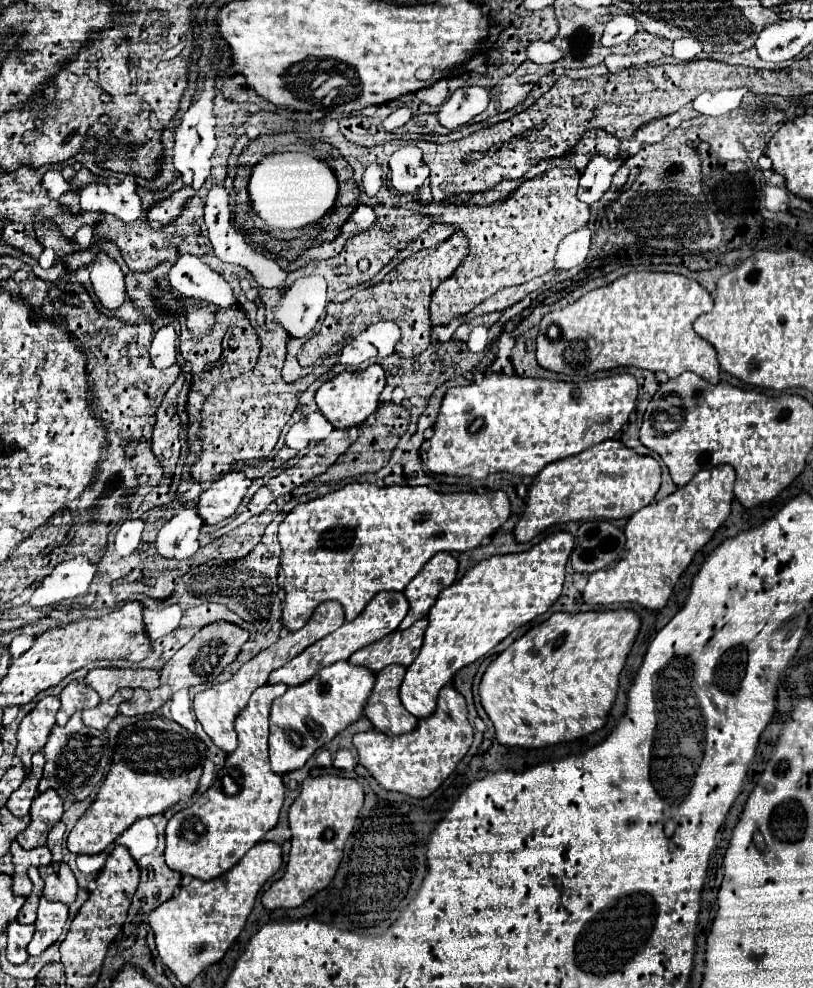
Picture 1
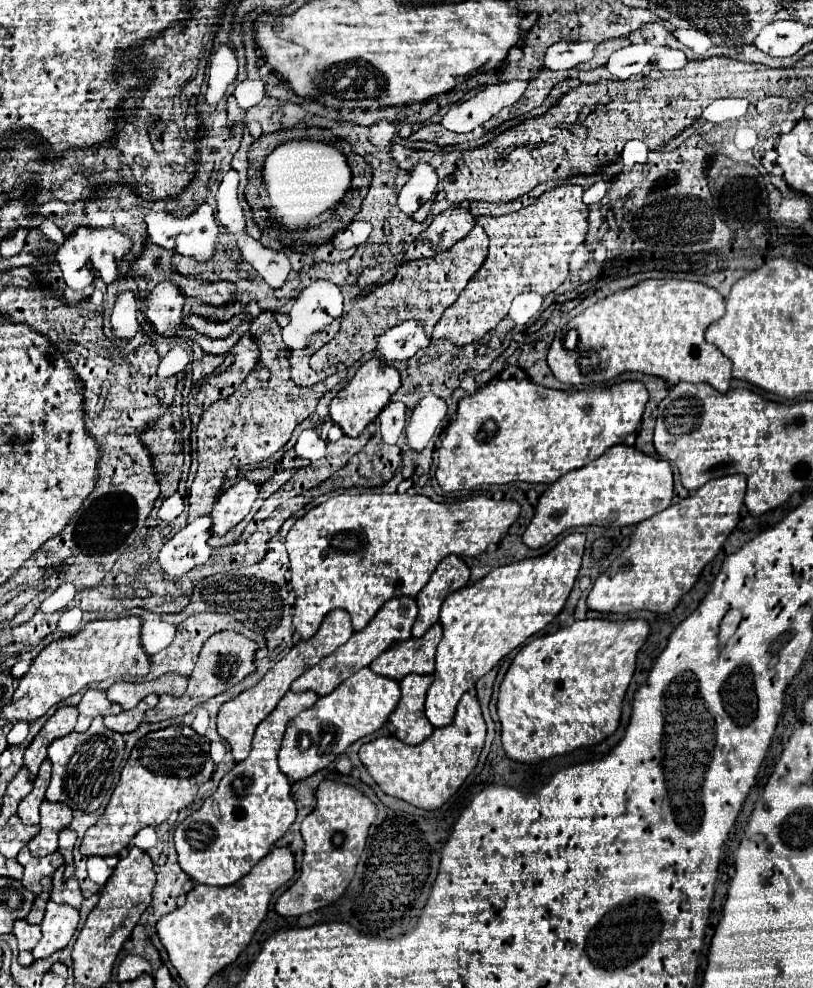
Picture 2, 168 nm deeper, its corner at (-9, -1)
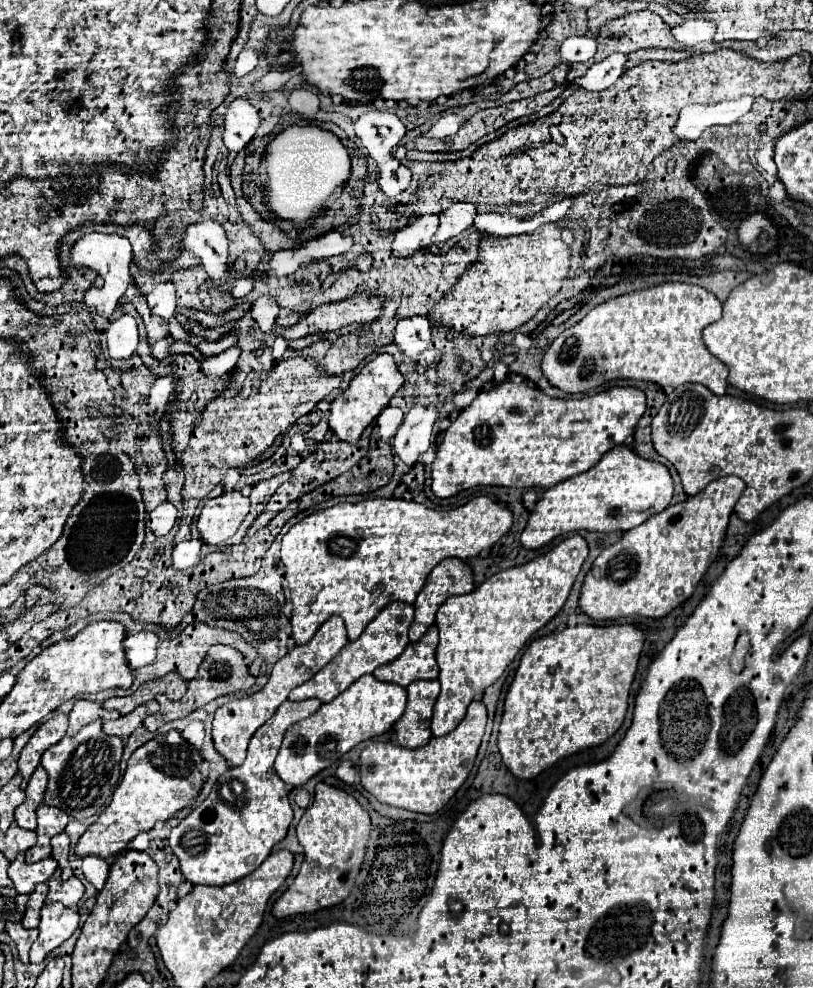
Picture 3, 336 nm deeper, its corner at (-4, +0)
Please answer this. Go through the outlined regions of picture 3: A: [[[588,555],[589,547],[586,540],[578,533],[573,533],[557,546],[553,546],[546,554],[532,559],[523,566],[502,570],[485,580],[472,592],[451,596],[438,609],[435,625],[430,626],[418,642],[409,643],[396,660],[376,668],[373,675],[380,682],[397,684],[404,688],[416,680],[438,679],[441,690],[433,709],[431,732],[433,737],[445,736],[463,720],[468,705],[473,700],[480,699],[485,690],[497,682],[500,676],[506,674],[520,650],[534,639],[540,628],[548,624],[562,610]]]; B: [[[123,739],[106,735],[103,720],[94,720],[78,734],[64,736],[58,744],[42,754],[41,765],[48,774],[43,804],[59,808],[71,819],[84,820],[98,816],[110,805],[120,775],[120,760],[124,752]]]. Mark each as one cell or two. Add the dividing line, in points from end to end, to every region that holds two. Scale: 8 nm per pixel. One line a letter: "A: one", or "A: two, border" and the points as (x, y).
A: two, border (436, 624), (438, 642), (435, 649), (435, 660), (438, 666), (438, 678)
B: one

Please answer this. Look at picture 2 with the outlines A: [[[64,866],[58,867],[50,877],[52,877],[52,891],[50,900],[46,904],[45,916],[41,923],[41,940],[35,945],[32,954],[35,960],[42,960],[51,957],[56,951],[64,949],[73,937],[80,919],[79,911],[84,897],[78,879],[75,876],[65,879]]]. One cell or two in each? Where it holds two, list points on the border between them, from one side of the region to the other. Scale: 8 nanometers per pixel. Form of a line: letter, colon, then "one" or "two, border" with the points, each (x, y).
A: two, border (49, 900), (70, 905), (77, 910)

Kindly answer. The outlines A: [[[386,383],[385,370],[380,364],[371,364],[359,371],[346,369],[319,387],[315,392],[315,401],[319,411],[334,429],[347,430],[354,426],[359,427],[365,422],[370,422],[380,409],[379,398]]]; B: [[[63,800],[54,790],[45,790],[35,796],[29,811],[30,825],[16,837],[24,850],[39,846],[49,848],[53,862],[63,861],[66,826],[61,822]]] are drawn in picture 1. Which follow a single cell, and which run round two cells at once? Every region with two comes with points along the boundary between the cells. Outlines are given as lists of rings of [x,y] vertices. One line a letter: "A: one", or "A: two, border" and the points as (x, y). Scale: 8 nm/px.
A: one
B: two, border (59, 821), (47, 832), (45, 844)

